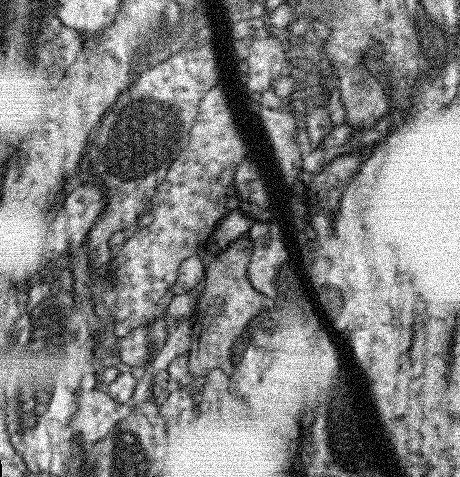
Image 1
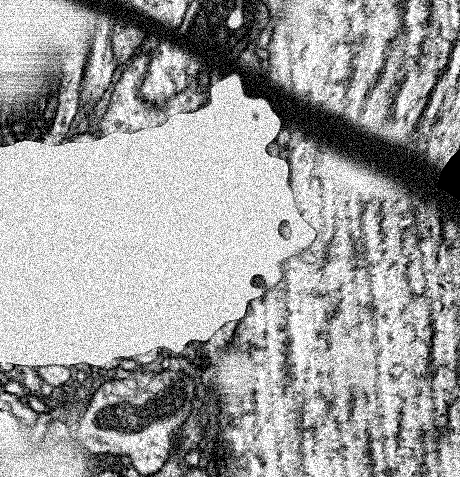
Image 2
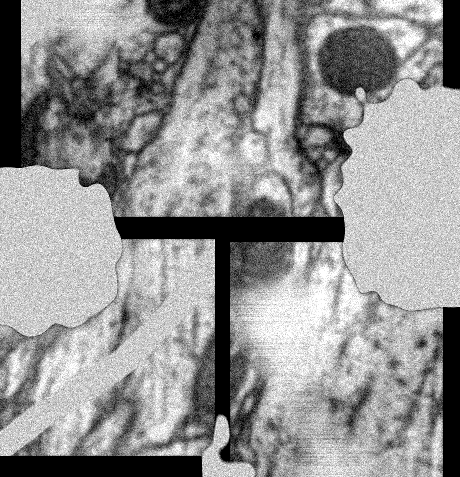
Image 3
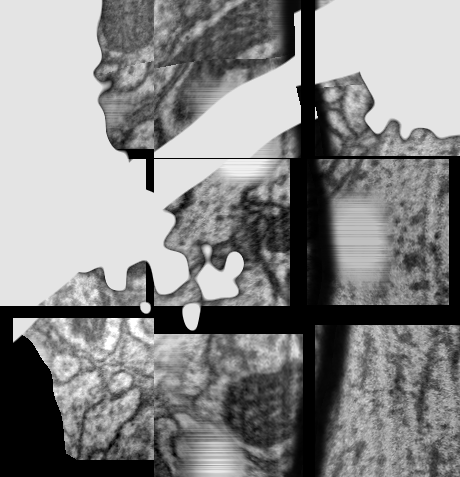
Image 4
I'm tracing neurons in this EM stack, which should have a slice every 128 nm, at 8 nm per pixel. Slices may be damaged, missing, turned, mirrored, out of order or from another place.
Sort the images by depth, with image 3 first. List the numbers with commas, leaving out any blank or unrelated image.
3, 2, 4, 1

